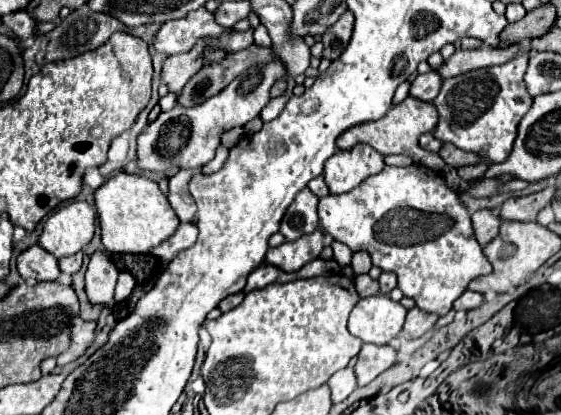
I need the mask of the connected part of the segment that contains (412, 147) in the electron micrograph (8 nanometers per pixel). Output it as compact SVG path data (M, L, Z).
M407 96L403 102L395 104L387 112L385 118L379 118L375 122L363 122L363 124L357 124L357 126L351 126L349 130L345 130L337 138L337 148L349 150L359 140L359 142L371 144L383 156L389 156L389 154L407 154L407 156L413 158L413 162L419 162L419 164L423 164L427 168L433 168L433 170L443 170L445 162L437 154L431 154L431 152L427 152L427 150L423 150L419 146L419 136L425 134L425 132L431 132L437 126L437 120L439 120L437 116L439 116L439 112L435 110L433 102L419 102L419 98Z

